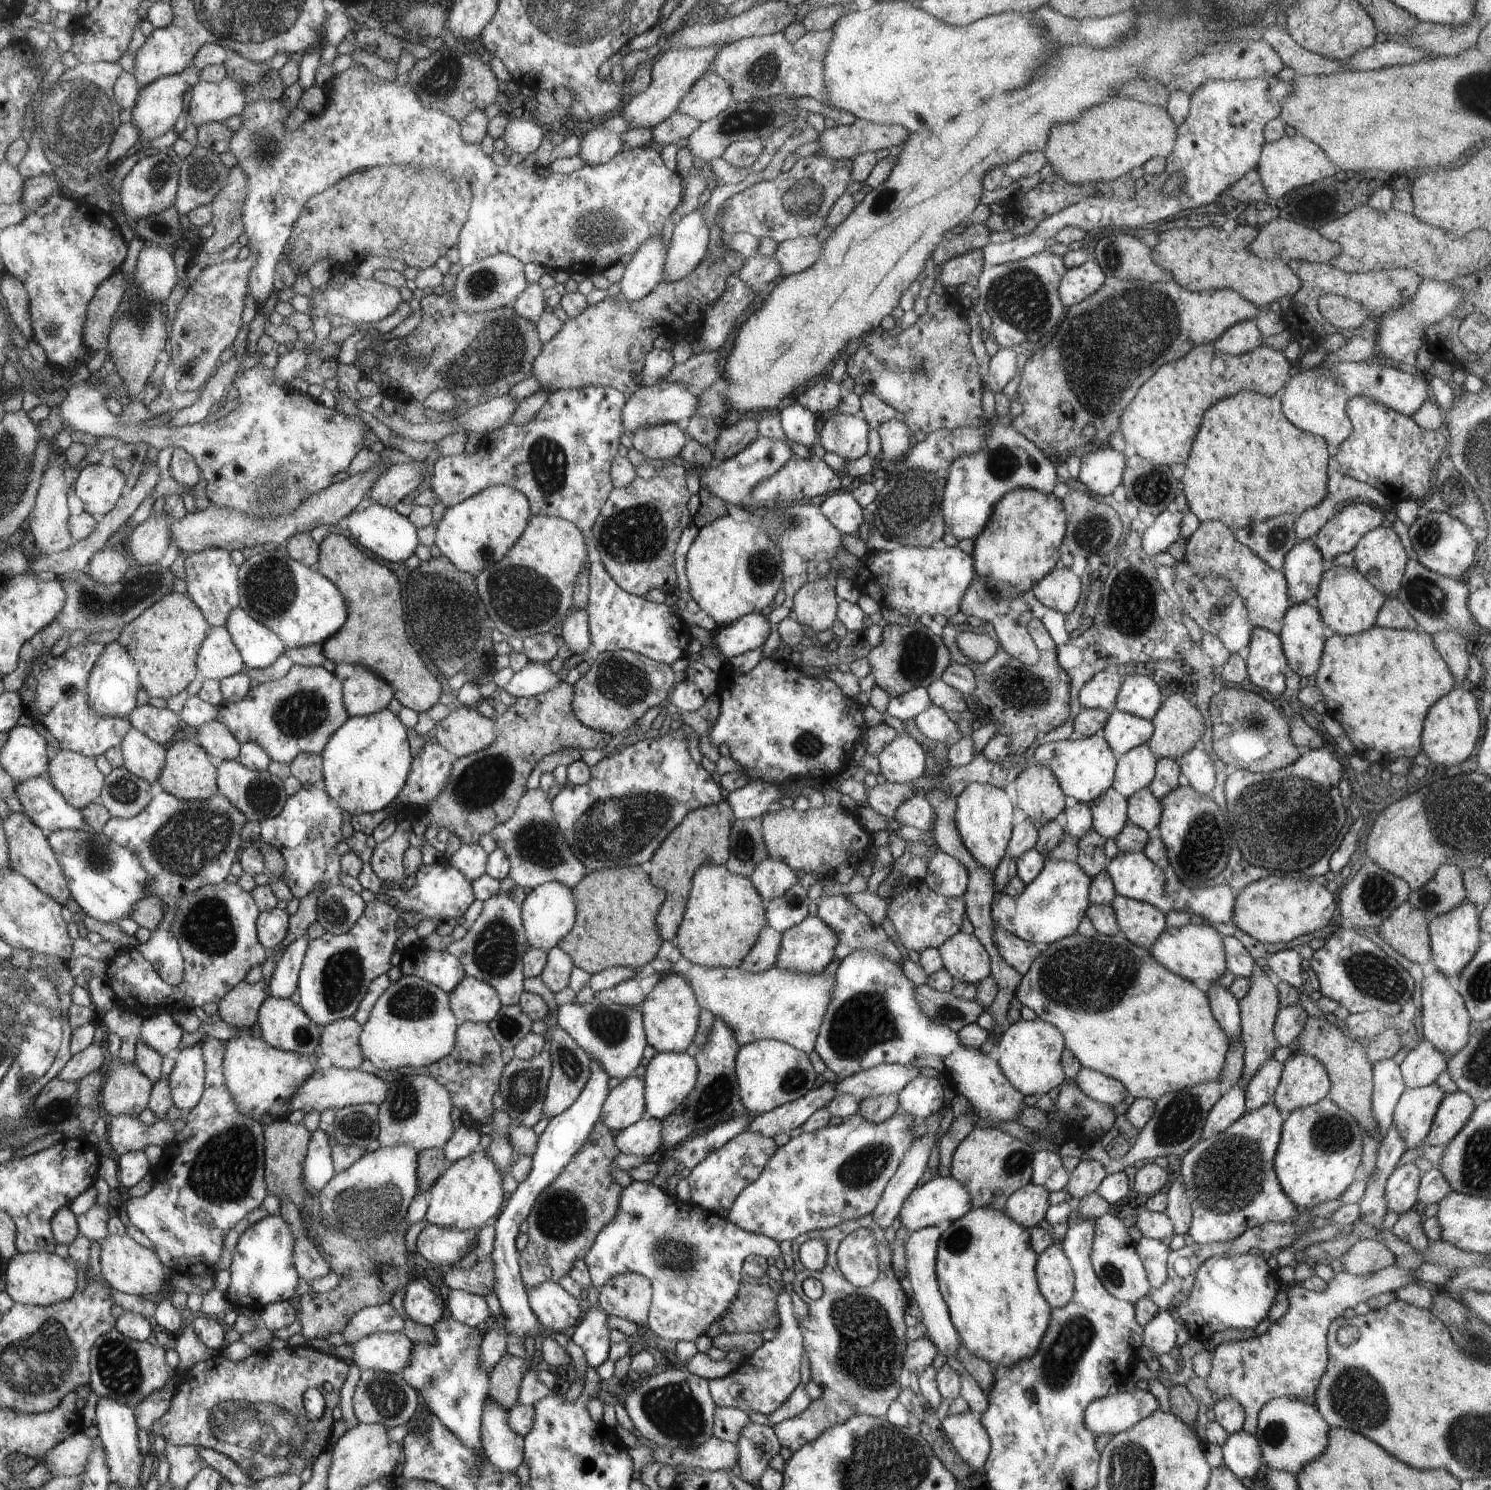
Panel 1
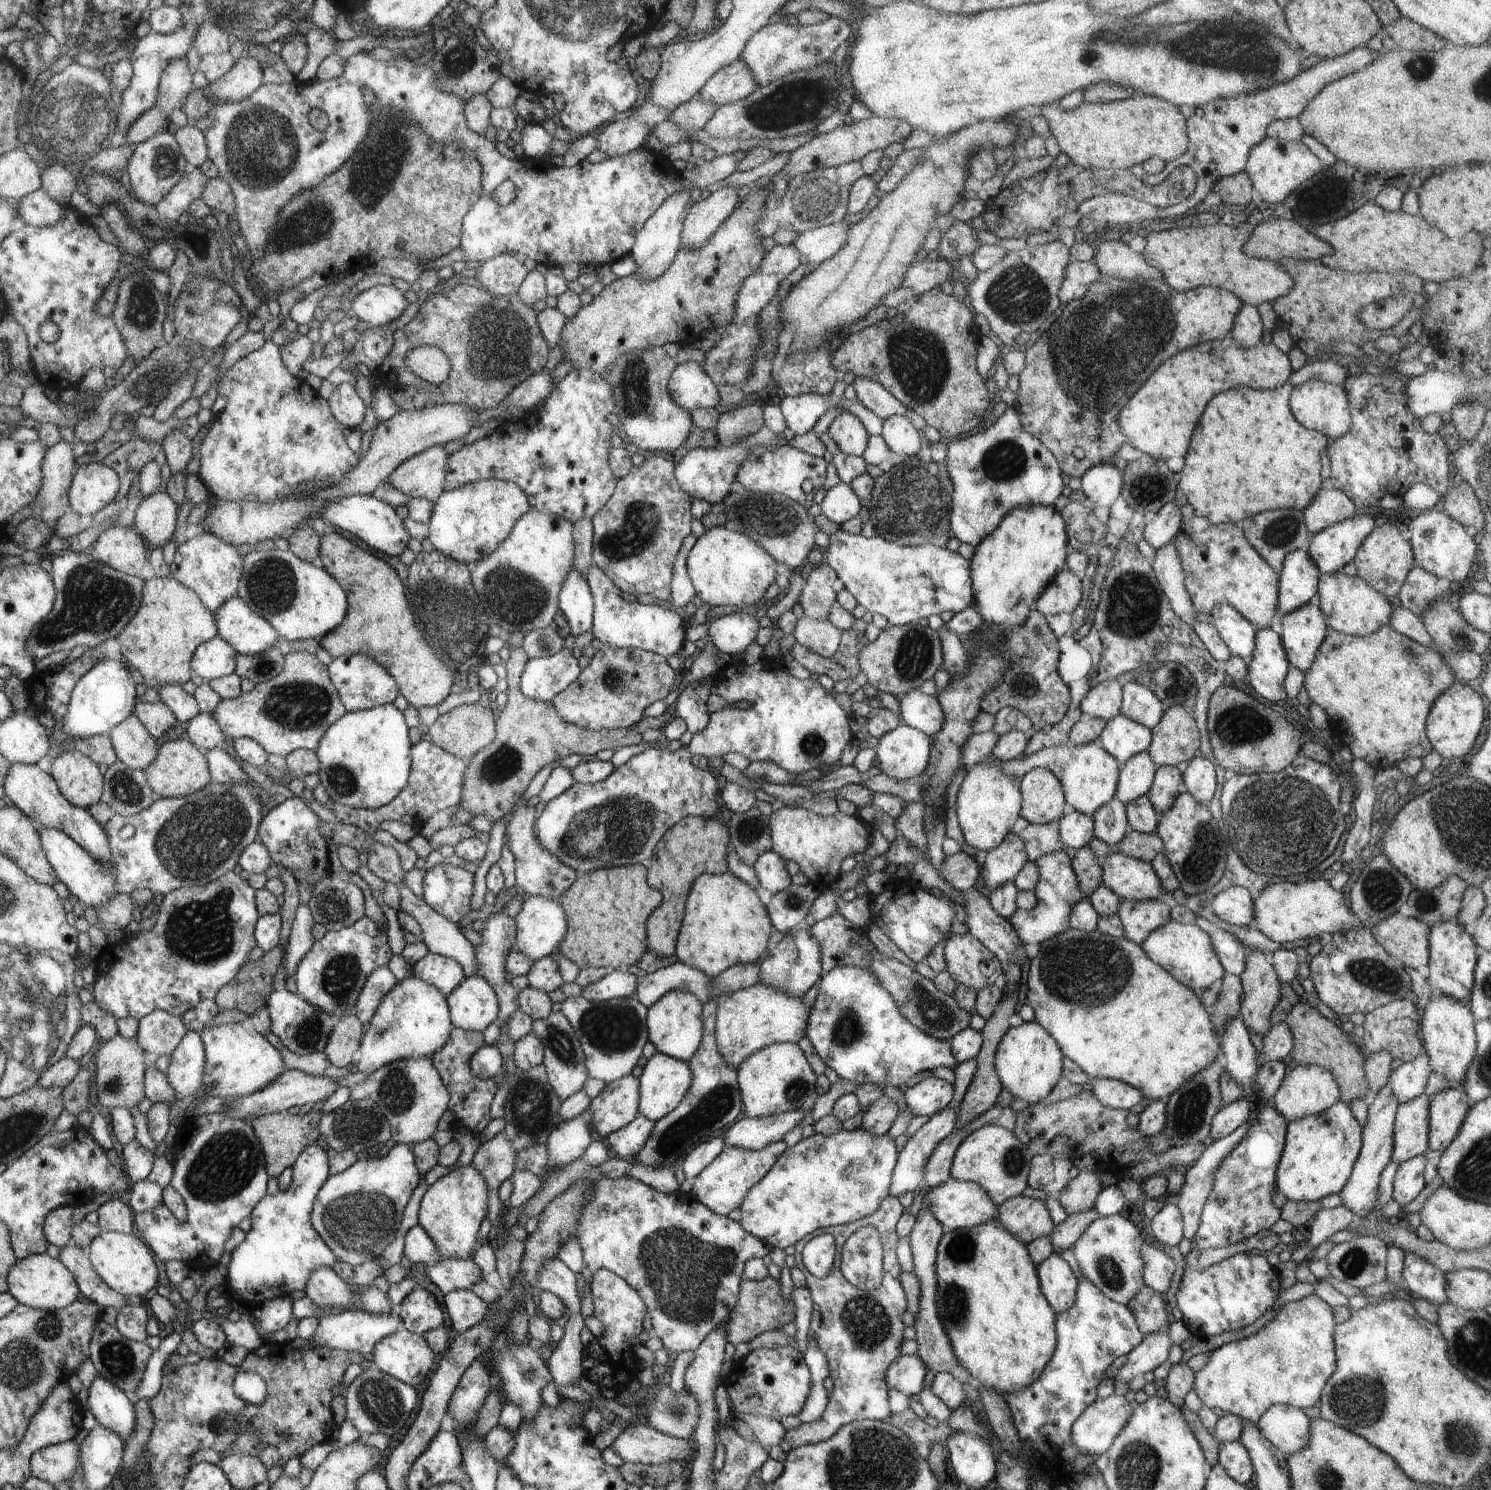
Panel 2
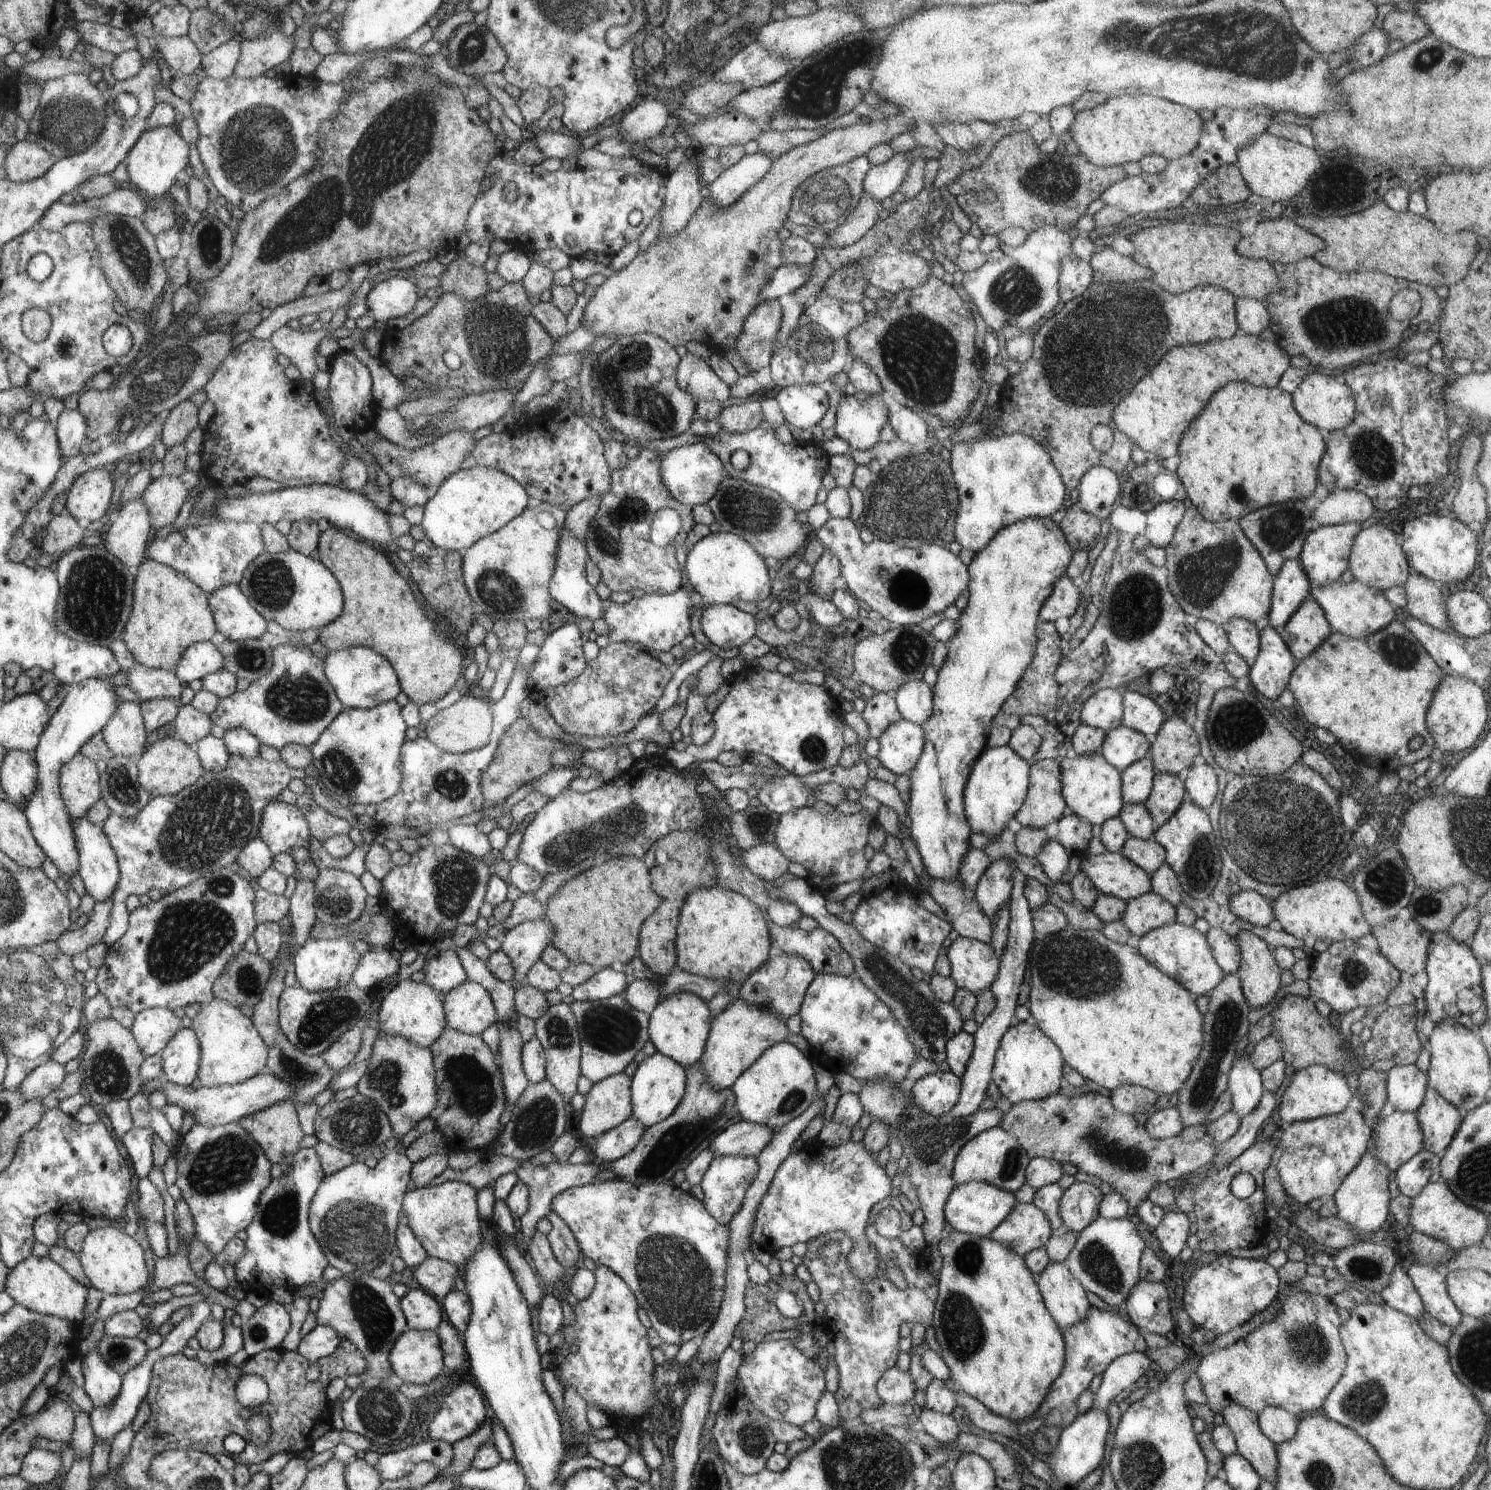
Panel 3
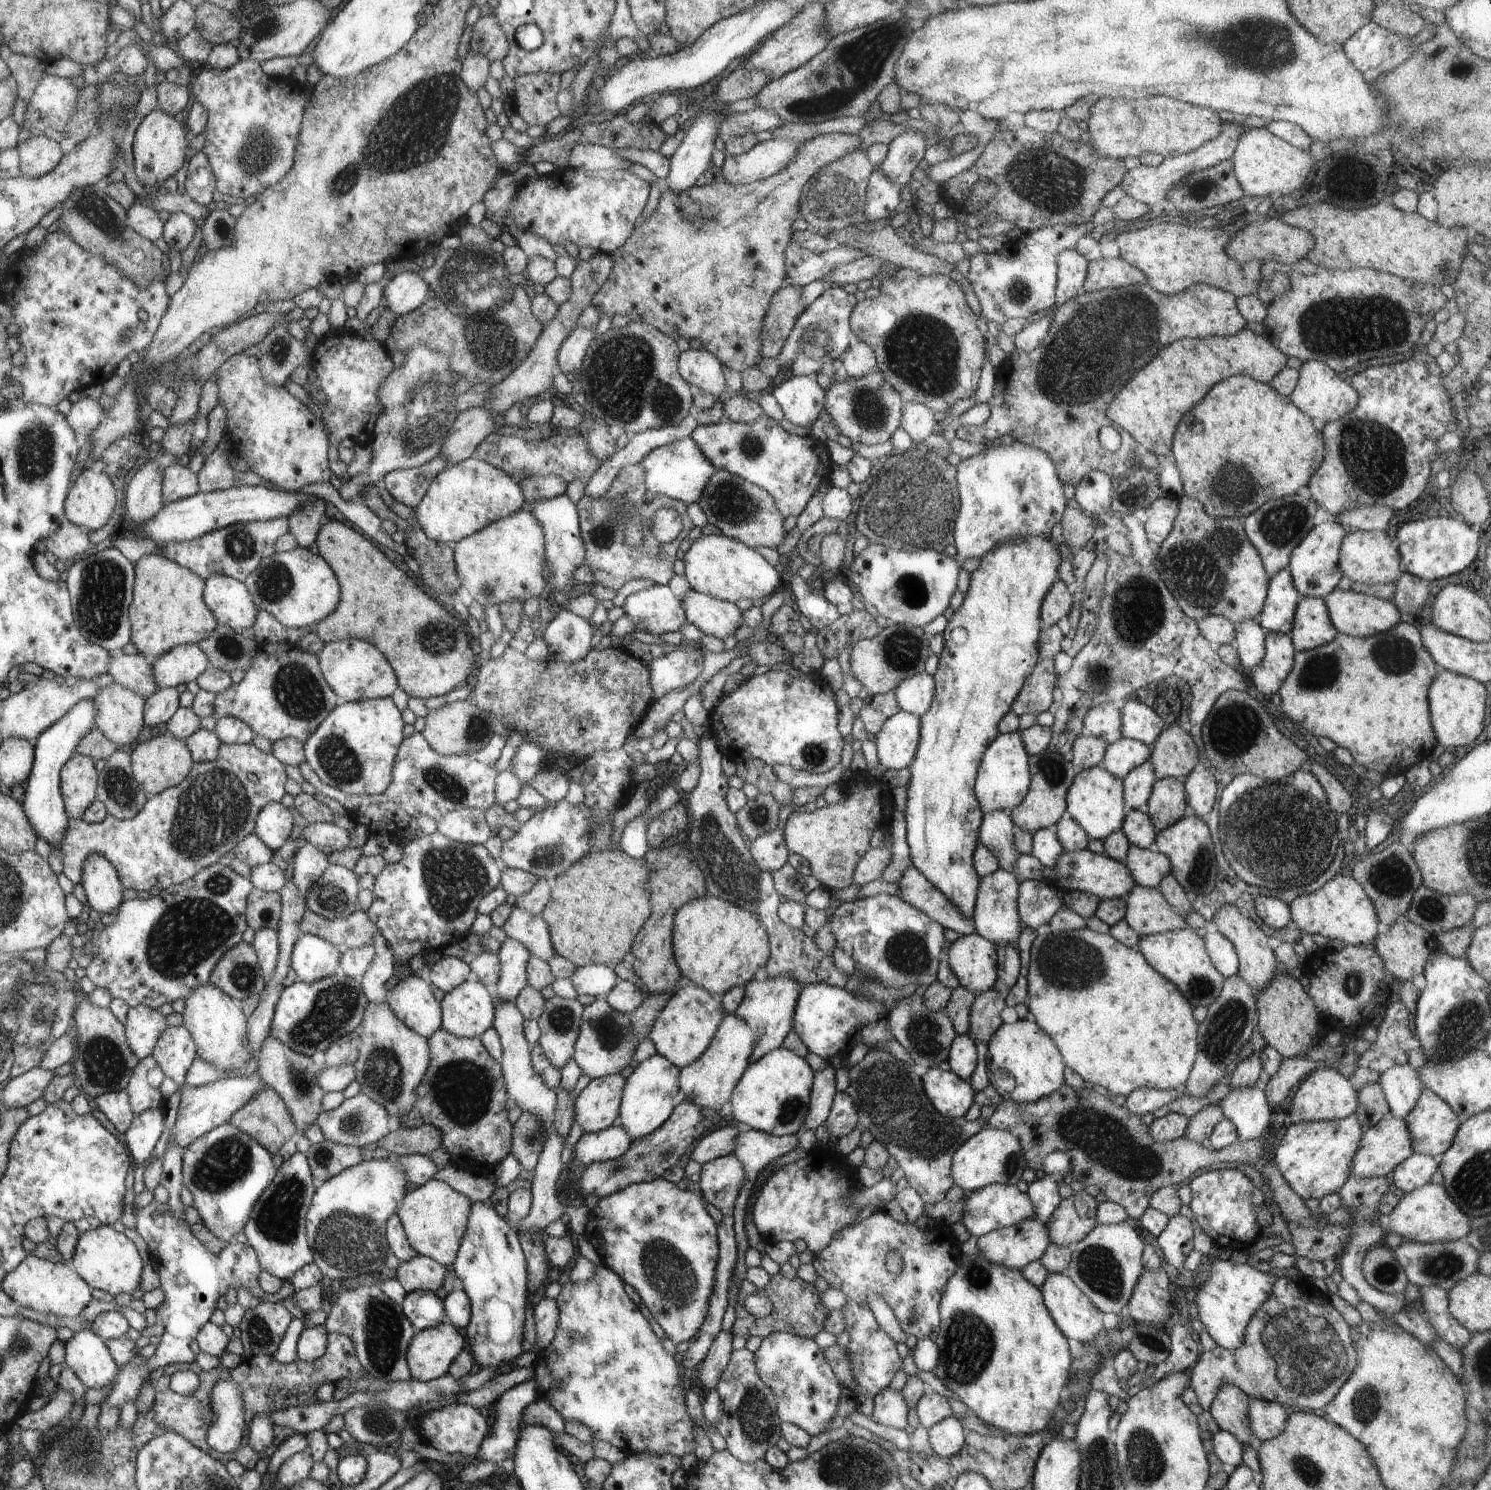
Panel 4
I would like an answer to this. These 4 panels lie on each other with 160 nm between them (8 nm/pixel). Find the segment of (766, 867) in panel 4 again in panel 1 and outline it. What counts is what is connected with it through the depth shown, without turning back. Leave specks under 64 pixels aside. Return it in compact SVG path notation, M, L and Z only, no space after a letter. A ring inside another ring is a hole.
M770 858L760 862L749 878L765 901L782 896L791 886L799 883L795 870L782 861Z

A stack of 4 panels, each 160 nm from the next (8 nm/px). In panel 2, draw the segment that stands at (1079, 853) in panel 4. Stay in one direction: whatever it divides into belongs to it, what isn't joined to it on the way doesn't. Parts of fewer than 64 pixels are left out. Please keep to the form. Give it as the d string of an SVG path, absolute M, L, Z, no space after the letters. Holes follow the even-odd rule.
M1115 850L1102 858L1102 882L1122 900L1149 901L1152 899L1170 901L1160 878L1148 861L1129 857Z

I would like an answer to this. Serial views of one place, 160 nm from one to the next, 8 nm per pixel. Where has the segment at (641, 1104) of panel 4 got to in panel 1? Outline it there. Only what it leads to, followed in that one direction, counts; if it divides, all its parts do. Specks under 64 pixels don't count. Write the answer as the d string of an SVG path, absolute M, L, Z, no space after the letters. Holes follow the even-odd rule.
M691 1050L684 1052L657 1053L651 1058L642 1079L646 1083L646 1117L666 1118L674 1109L689 1096L698 1076L696 1059Z

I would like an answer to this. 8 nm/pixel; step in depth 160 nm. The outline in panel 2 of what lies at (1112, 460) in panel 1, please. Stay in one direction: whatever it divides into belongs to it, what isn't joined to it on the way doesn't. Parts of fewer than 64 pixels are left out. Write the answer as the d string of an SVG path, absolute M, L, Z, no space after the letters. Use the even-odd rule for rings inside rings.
M1111 462L1092 465L1080 478L1086 501L1104 514L1121 495L1123 472Z

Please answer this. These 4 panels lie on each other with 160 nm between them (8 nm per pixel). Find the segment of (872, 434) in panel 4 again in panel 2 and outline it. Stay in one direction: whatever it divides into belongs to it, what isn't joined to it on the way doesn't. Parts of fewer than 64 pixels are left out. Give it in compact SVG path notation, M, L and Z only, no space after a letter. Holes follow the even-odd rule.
M852 413L838 415L827 430L836 446L847 455L862 455L867 447L868 432Z

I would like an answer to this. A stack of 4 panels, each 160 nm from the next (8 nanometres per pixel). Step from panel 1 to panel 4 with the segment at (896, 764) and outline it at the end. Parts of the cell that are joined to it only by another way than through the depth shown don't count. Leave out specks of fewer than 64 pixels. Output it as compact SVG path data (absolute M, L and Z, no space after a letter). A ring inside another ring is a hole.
M900 710L890 716L876 736L878 759L887 770L909 768L920 739L920 718Z

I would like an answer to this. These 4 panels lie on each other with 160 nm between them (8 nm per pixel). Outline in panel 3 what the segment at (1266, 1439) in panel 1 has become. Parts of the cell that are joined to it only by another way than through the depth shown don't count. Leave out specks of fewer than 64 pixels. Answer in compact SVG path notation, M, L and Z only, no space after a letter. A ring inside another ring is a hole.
M1268 1406L1257 1415L1259 1428L1274 1444L1292 1440L1296 1436L1299 1416L1276 1406Z

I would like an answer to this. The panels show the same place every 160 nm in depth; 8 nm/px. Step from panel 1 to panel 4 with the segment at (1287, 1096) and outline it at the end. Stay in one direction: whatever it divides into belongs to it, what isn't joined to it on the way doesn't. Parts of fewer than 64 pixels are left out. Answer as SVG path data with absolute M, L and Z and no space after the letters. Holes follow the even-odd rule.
M1321 1063L1298 1086L1298 1090L1296 1090L1294 1098L1292 1098L1290 1118L1295 1123L1344 1119L1356 1112L1358 1104L1357 1090L1352 1086L1347 1071L1338 1070L1329 1067L1326 1063Z

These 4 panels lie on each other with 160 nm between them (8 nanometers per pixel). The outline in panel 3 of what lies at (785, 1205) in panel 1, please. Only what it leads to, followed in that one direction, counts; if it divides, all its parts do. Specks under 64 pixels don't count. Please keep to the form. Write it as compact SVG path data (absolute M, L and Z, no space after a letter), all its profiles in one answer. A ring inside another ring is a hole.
M817 1141L813 1145L806 1144L798 1152L790 1153L775 1172L767 1193L758 1205L751 1242L756 1242L762 1249L774 1254L783 1246L792 1247L798 1242L807 1243L830 1231L842 1231L851 1240L856 1240L865 1232L872 1207L891 1194L892 1179L884 1168L880 1165L877 1154L869 1151L863 1141L841 1142L838 1147L827 1147Z

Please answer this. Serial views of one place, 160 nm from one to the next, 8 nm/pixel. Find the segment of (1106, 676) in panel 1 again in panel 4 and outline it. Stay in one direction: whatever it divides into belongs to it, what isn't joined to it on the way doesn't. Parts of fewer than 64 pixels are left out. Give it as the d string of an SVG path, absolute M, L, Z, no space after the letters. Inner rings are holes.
M1100 704L1092 708L1083 720L1082 736L1096 736L1102 738L1106 744L1114 744L1121 734L1121 712L1112 704Z

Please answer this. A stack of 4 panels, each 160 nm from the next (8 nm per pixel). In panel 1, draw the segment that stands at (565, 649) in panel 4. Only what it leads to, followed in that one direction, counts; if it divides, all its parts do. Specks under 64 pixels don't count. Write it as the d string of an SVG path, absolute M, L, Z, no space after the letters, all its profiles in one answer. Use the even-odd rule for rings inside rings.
M530 662L523 669L515 672L502 689L517 699L531 697L559 685L563 679L558 680L556 675L546 664Z

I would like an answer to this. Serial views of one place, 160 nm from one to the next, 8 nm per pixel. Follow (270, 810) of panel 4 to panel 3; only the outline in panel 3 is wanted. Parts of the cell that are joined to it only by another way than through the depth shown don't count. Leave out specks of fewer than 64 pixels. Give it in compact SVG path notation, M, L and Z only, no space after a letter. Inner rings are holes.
M276 801L264 809L259 837L267 843L273 855L288 852L292 856L295 848L308 849L310 844L308 823L298 805Z

